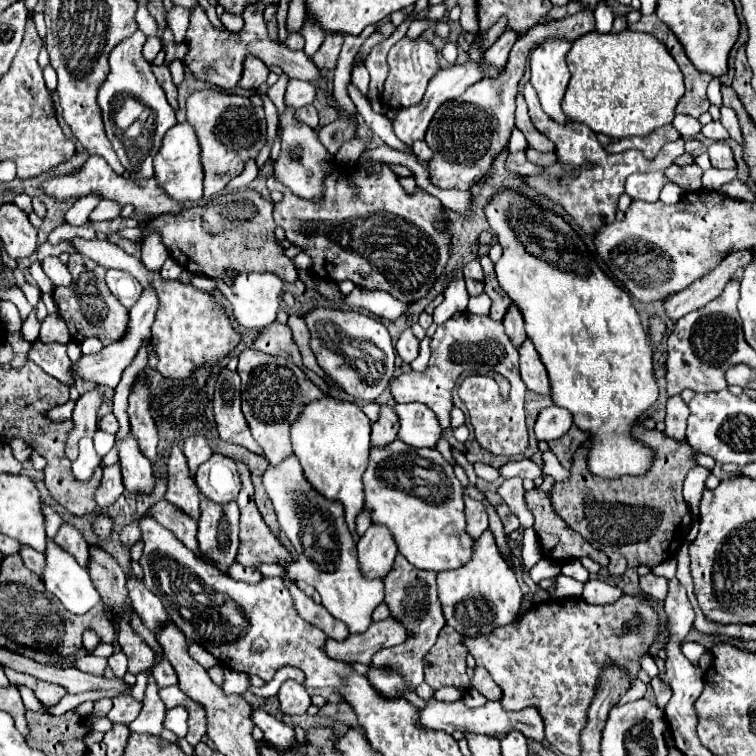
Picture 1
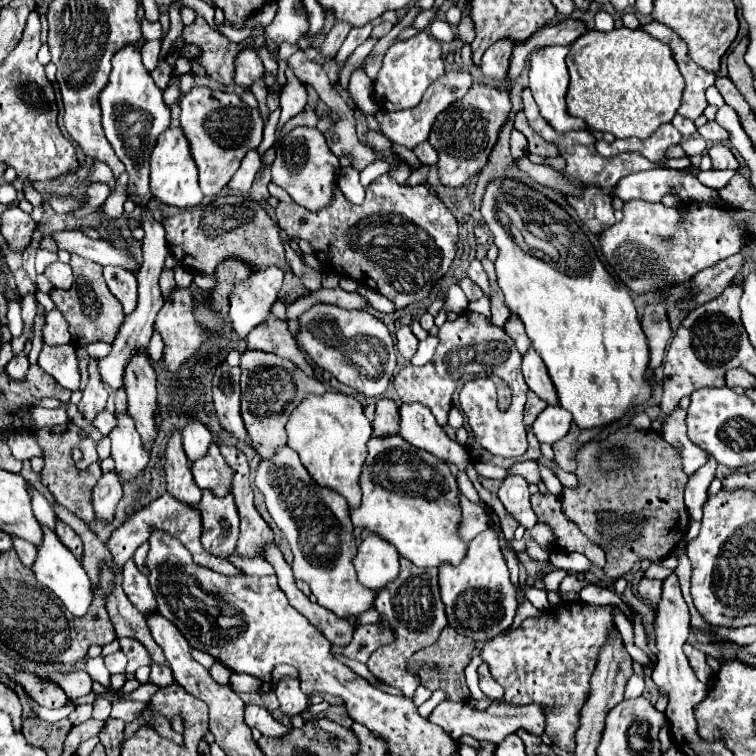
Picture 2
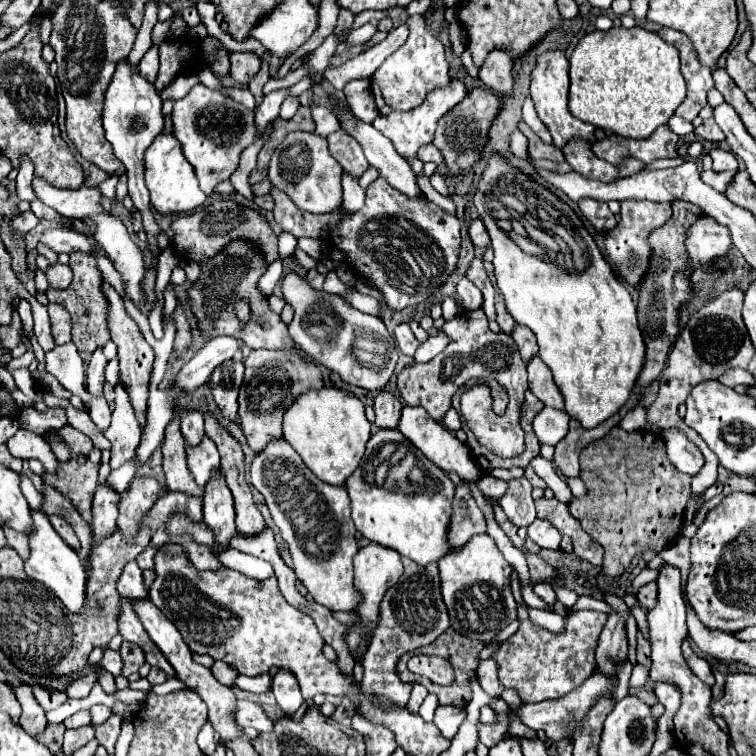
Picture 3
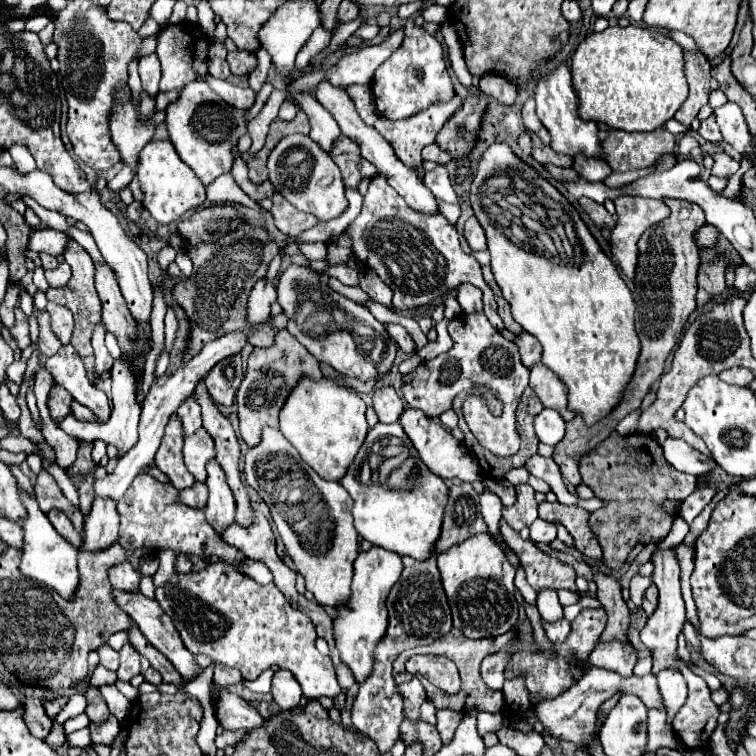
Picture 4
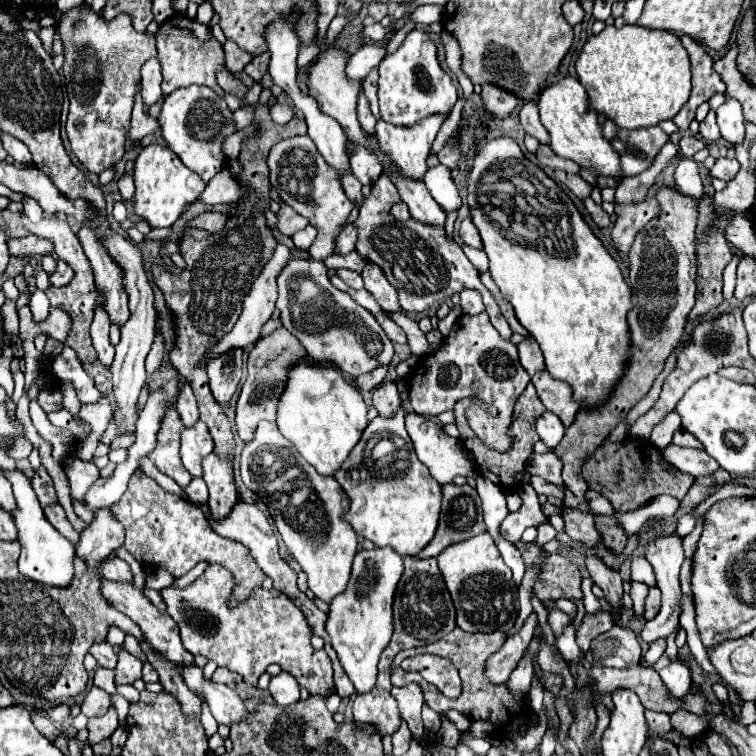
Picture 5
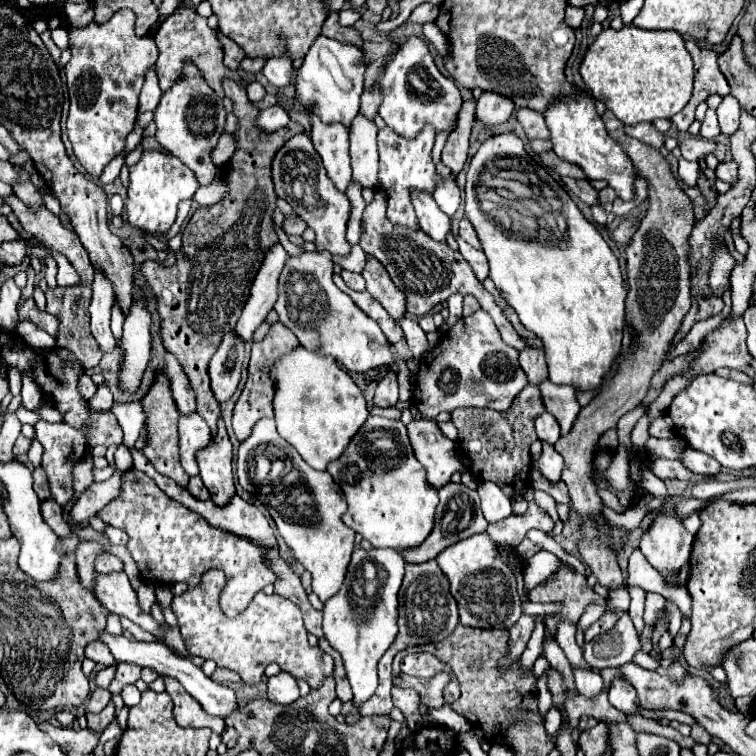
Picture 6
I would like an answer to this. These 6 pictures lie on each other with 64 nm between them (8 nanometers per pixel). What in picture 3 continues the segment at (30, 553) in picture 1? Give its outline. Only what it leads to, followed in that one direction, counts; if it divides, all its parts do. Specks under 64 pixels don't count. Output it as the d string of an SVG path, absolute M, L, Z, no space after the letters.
M4 528L4 534L6 534L6 540L8 540L8 546L12 546L22 560L28 560L28 536L20 534L12 528Z

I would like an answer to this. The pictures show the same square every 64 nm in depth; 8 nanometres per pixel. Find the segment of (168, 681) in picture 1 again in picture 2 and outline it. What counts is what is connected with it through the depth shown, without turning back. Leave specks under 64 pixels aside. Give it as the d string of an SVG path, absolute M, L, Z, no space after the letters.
M152 664L150 682L160 686L160 688L174 684L174 676L172 676L172 670L168 668L168 664Z

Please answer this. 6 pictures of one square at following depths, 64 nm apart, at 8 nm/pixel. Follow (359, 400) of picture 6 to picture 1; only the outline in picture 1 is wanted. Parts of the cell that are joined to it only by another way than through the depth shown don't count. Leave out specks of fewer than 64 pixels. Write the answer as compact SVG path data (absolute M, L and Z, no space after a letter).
M320 398L310 402L300 418L292 424L292 448L298 456L306 480L322 492L324 498L344 506L344 520L354 530L354 518L364 506L362 474L370 456L370 420L360 406L340 402L336 398Z

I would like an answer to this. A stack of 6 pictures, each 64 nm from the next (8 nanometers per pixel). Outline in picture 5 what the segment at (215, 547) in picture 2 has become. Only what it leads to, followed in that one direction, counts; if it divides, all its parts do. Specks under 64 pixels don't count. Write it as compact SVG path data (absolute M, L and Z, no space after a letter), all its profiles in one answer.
M208 454L202 462L204 468L204 482L210 490L208 510L210 516L216 520L222 520L232 512L234 504L238 502L236 488L234 488L234 476L232 476L232 464L228 460L220 460L216 454Z

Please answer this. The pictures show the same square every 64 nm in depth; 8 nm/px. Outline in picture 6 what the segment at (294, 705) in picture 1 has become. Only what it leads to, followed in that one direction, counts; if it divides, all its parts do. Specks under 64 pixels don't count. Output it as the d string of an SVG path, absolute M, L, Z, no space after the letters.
M280 672L268 680L268 700L276 704L292 704L300 698L296 678L286 672Z

